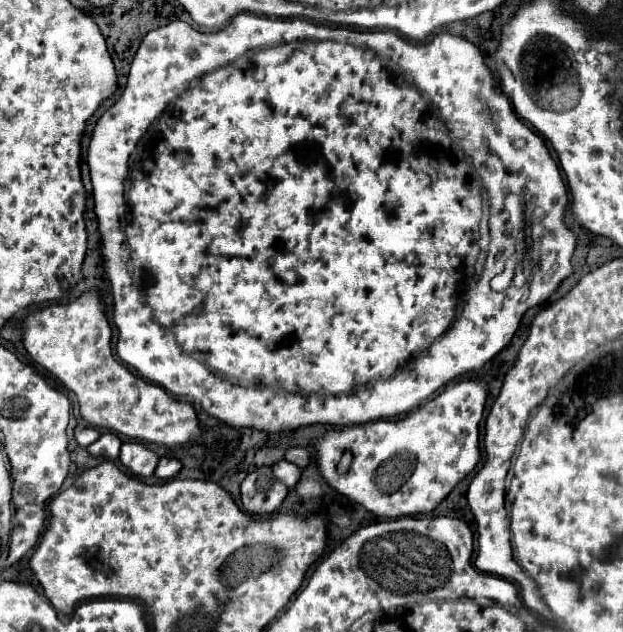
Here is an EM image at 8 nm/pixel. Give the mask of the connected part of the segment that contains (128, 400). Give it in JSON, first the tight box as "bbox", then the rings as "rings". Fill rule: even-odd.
{"bbox":[24,291,200,445],"rings":[[[96,291],[84,293],[72,303],[52,303],[24,321],[24,349],[28,355],[56,375],[70,391],[76,393],[80,415],[94,427],[108,427],[130,439],[148,443],[178,445],[200,435],[192,403],[172,399],[160,385],[154,385],[132,373],[112,355],[112,329]]]}

